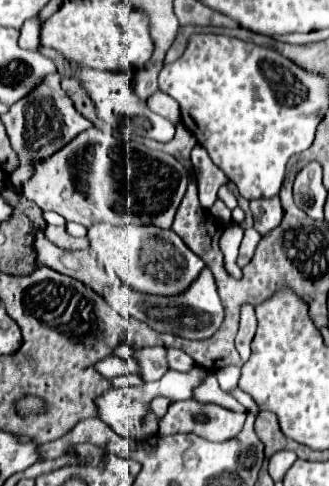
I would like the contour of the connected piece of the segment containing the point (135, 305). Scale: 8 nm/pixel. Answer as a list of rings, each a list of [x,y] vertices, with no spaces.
[[[205,267],[203,273],[199,273],[199,277],[193,281],[191,289],[187,289],[187,293],[179,293],[179,297],[151,297],[147,293],[133,291],[131,315],[145,321],[151,329],[167,329],[165,333],[173,333],[183,339],[207,339],[221,327],[223,305],[219,301],[213,275]]]

